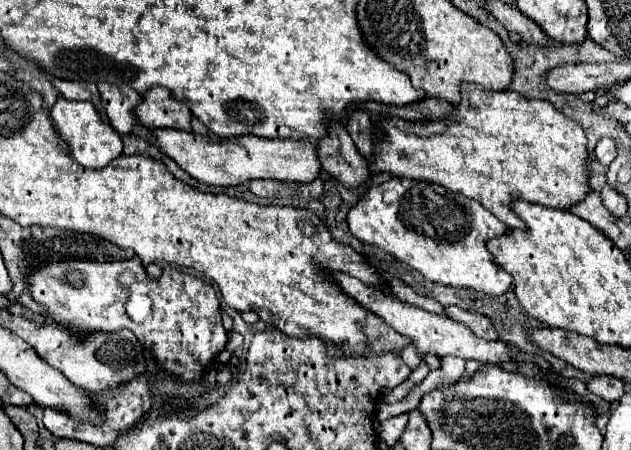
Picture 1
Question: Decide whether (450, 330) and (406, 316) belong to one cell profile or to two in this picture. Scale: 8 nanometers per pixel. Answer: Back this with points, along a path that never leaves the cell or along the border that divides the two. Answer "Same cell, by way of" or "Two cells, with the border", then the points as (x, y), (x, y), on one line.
Same cell, by way of (427, 324)

